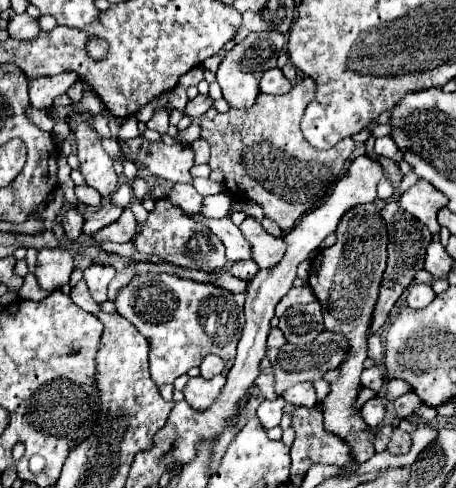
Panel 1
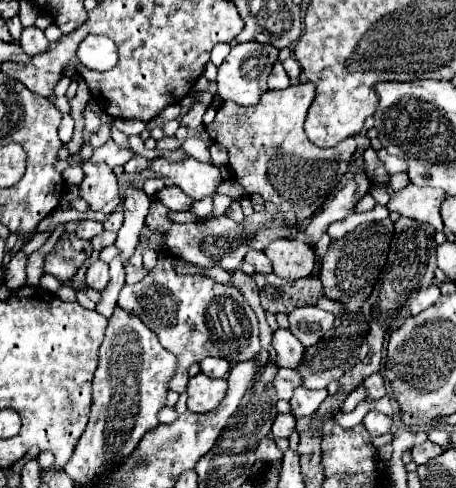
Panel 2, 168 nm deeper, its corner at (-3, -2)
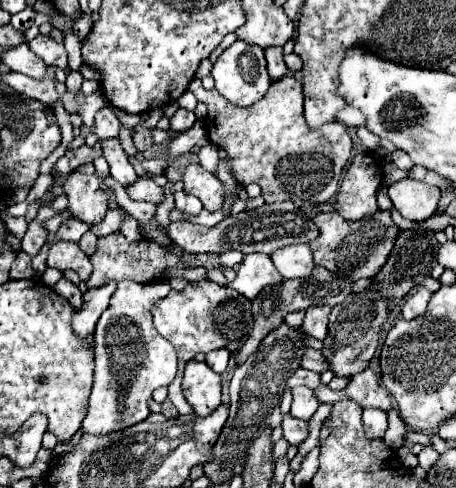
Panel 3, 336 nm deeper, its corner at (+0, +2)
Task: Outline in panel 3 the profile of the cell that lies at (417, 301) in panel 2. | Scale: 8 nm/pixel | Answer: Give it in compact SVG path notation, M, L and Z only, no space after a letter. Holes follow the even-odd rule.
M419 288L413 296L409 296L401 308L401 316L405 320L413 320L417 316L421 316L429 304L429 298L431 298L431 292L425 290L425 288Z

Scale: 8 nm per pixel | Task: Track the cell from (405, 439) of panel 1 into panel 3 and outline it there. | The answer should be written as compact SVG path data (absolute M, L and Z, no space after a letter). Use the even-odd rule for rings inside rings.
M425 446L425 448L417 454L417 458L419 458L419 466L421 466L423 470L429 470L429 468L439 460L439 452L437 452L433 446Z

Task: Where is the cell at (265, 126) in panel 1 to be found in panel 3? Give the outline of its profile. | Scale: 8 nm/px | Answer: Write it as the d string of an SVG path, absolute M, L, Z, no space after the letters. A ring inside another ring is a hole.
M283 76L281 80L277 80L269 86L267 94L261 100L257 100L255 104L251 104L247 108L241 108L241 106L227 102L215 88L205 90L201 86L199 78L191 80L189 90L197 96L199 102L203 102L207 106L207 118L205 118L207 136L209 136L211 144L215 144L227 152L229 168L241 186L255 182L261 186L263 198L267 204L291 200L291 202L295 202L297 208L317 206L321 202L327 202L331 196L335 196L335 192L339 188L337 186L339 178L341 178L341 174L349 162L353 142L351 142L351 136L347 134L347 130L341 122L335 122L333 126L325 124L321 128L309 128L307 126L305 116L303 116L301 80L297 80L295 76Z

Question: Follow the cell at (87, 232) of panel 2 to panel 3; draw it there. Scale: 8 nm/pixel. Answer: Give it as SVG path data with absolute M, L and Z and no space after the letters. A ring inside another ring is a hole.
M65 218L61 228L57 230L55 238L57 240L67 240L67 242L79 242L79 238L89 230L87 224L79 222L77 218Z

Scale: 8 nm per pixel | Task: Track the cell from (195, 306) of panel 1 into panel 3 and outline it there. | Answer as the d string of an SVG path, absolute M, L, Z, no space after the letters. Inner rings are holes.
M191 282L183 292L171 292L165 300L157 302L153 308L153 322L155 328L163 338L167 338L177 352L179 358L179 370L175 380L169 384L169 400L175 404L179 414L193 414L193 408L187 404L183 392L181 392L181 380L183 380L183 368L189 360L195 358L199 352L211 352L217 348L227 348L231 352L237 352L245 340L249 338L249 332L253 328L253 316L251 316L251 302L245 300L237 290L229 286L219 286L215 282Z

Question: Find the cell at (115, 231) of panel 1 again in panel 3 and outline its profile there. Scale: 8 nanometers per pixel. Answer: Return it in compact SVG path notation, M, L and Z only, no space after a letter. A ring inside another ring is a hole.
M85 232L85 236L79 240L79 248L81 248L87 256L91 256L91 254L95 252L95 246L97 246L97 236L95 236L93 232Z

